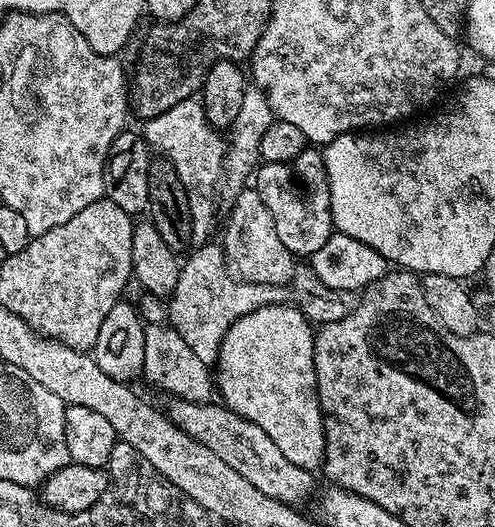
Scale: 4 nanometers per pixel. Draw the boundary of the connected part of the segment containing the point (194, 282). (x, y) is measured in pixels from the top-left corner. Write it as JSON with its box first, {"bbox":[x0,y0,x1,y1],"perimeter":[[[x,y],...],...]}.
{"bbox":[168,241,288,366],"perimeter":[[[208,241],[196,247],[196,251],[188,261],[181,264],[178,285],[168,299],[168,323],[172,326],[182,340],[193,350],[194,354],[207,366],[213,366],[220,353],[220,343],[226,331],[242,315],[250,314],[258,307],[283,304],[288,297],[287,288],[283,285],[250,283],[243,281],[228,268],[223,246]]]}

